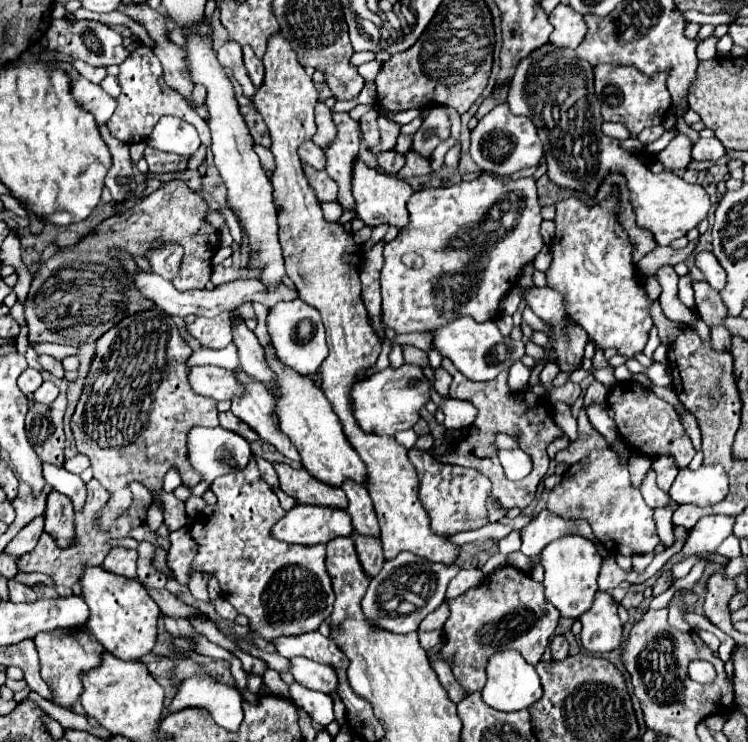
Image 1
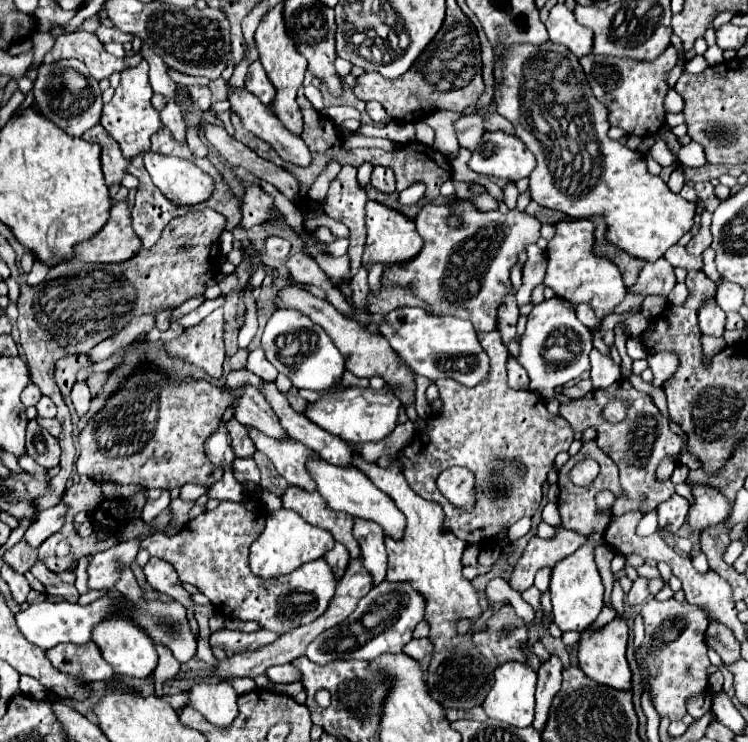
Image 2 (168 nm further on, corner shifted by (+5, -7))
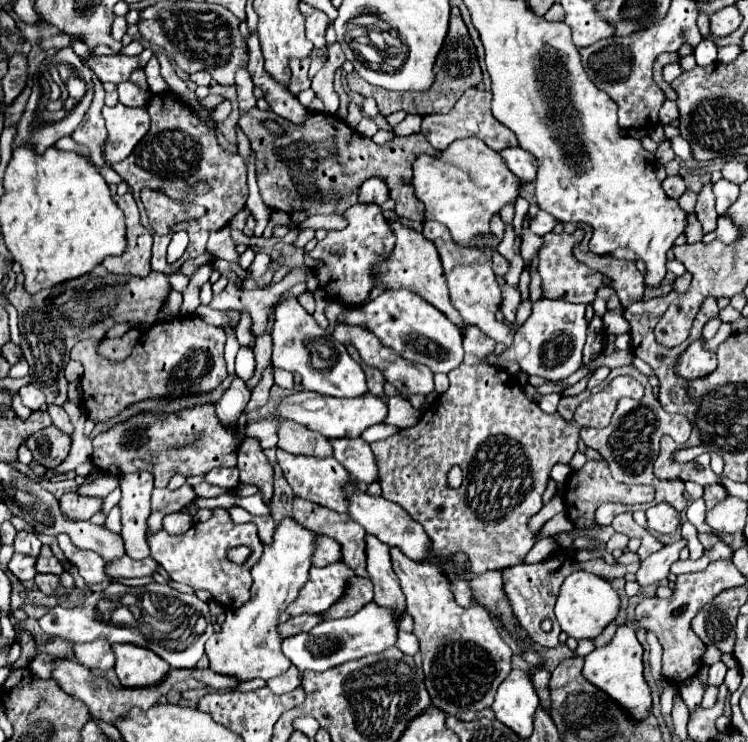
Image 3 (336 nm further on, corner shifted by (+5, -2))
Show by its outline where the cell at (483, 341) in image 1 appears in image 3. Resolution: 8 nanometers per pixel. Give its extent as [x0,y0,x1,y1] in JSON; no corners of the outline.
[337,289,463,373]

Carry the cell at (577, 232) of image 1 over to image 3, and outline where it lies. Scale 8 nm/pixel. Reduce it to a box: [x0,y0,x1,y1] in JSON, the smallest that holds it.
[537,229,611,305]

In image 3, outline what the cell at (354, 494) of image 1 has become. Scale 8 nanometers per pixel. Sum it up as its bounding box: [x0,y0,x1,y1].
[365,535,405,613]

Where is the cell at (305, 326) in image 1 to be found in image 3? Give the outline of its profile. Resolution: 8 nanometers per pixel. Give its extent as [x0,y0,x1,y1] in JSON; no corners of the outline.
[271,297,367,397]

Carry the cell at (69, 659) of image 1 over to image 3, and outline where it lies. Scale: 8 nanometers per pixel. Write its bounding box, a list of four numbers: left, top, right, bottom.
[73,641,115,671]

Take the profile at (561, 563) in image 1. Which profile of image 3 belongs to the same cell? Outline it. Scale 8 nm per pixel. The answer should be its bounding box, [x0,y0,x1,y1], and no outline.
[555,569,619,639]

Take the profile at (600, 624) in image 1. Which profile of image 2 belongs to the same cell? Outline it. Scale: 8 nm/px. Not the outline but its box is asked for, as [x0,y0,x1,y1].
[579,618,631,690]

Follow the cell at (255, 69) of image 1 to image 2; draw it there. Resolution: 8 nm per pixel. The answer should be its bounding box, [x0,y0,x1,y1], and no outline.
[245,60,275,106]

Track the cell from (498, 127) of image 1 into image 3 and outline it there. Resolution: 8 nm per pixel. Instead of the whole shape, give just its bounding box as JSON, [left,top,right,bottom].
[499,147,537,183]

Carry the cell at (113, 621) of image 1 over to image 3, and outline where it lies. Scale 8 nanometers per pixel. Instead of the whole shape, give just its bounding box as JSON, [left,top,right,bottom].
[111,643,169,687]

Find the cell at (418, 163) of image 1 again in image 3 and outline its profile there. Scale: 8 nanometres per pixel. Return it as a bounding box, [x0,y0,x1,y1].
[239,107,441,223]

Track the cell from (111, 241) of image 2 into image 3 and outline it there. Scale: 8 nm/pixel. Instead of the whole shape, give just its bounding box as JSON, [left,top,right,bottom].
[103,193,151,275]

